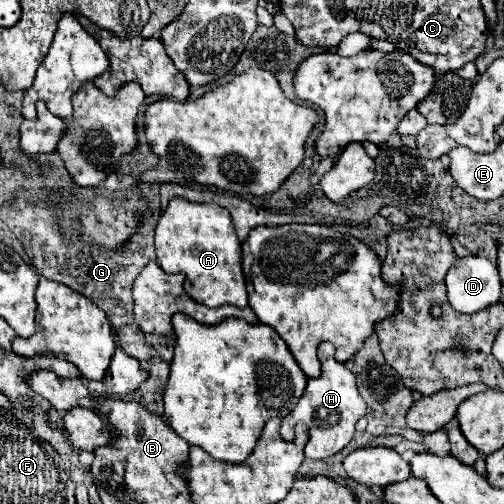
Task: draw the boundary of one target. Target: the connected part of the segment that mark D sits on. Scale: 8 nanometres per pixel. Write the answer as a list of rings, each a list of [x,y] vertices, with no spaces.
[[[478,256],[456,258],[456,264],[446,274],[446,298],[454,310],[464,314],[472,314],[496,304],[500,300],[500,278],[496,266],[490,260]]]

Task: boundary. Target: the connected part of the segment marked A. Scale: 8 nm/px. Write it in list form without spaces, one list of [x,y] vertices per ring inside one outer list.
[[[172,198],[168,202],[168,208],[160,214],[156,224],[156,262],[164,272],[182,272],[186,276],[184,290],[186,294],[208,308],[218,308],[224,304],[246,308],[248,306],[248,292],[246,292],[246,280],[242,276],[240,268],[240,240],[234,234],[234,226],[230,220],[230,214],[226,208],[218,204],[196,204],[180,198]]]

